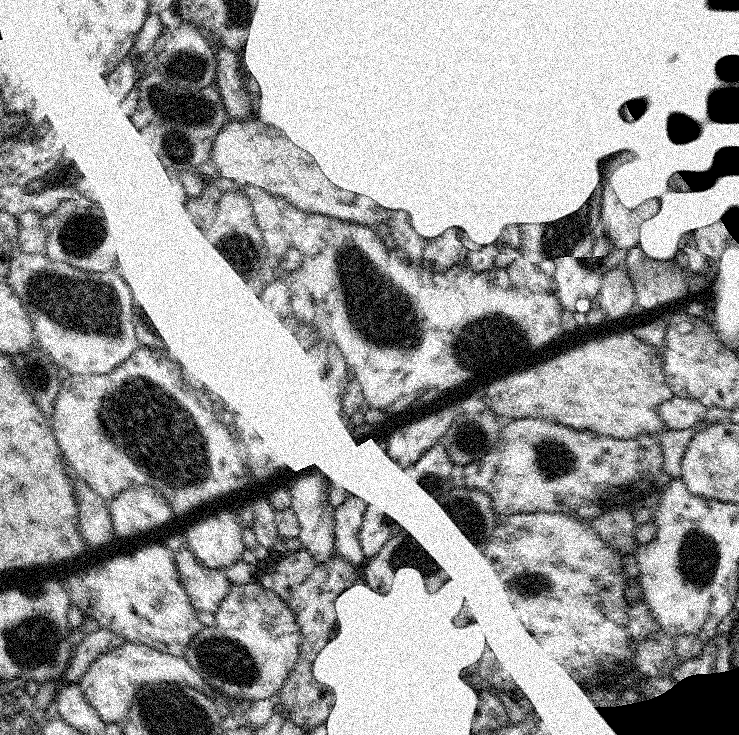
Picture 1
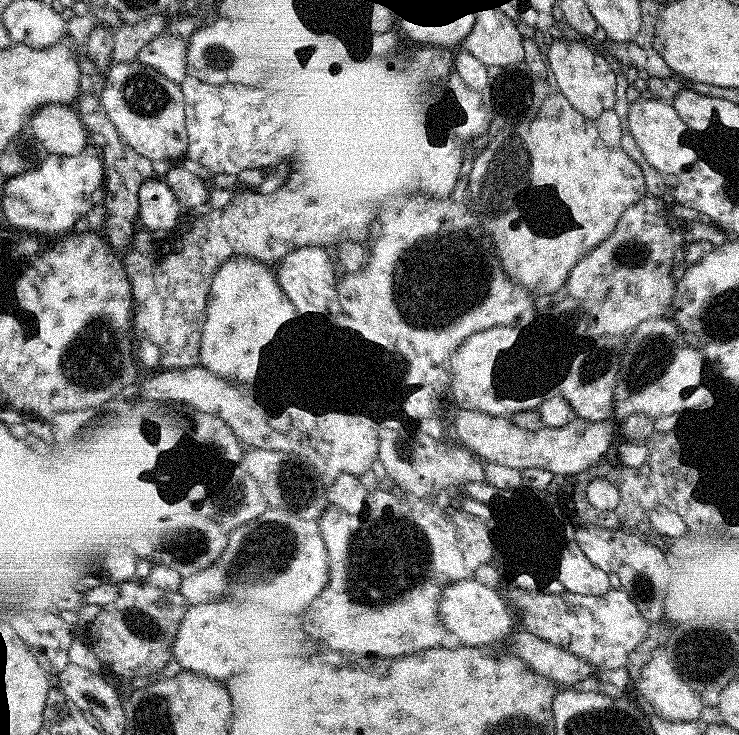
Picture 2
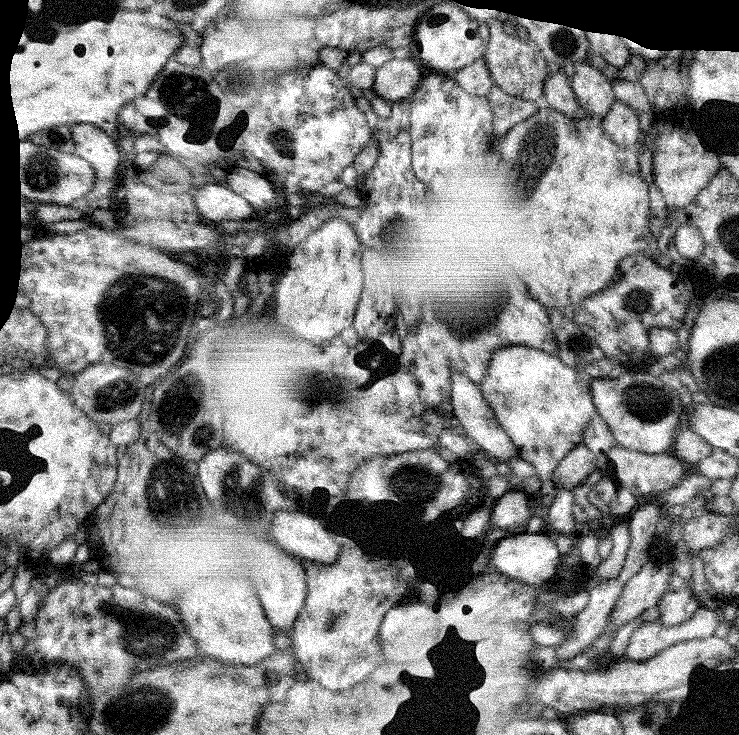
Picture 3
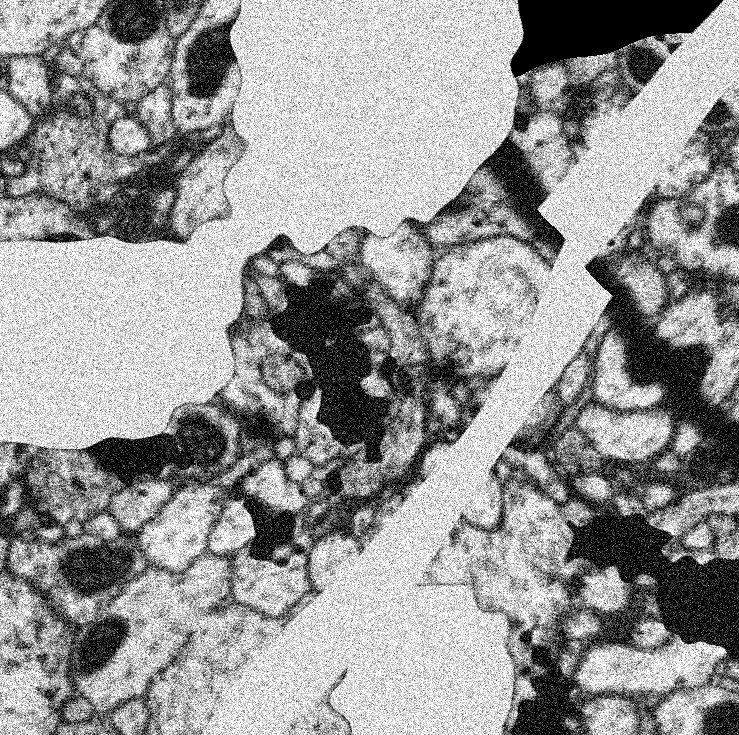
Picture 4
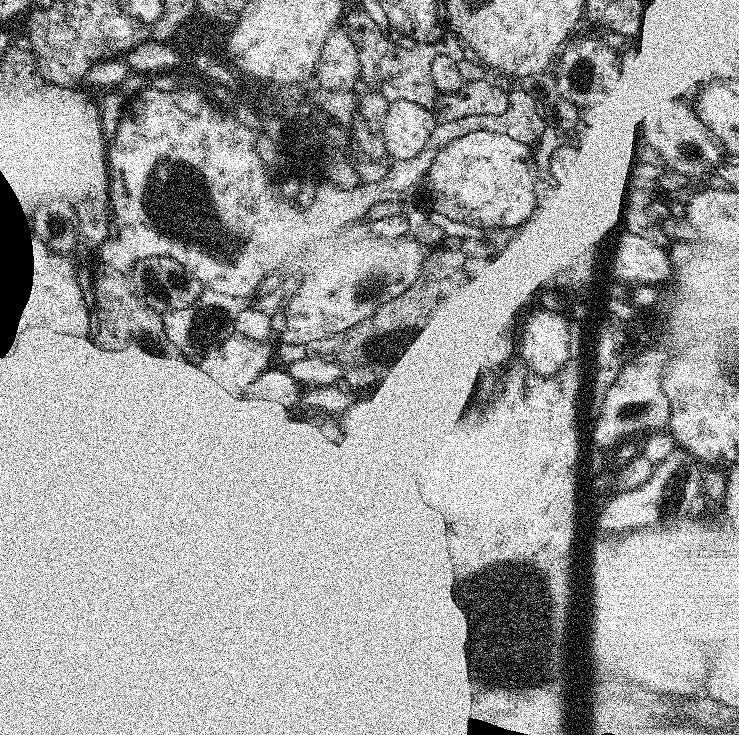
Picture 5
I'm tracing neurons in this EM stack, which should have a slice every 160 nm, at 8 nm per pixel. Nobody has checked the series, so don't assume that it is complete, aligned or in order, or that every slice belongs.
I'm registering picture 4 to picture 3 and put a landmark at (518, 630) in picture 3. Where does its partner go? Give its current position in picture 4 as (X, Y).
(513, 611)

